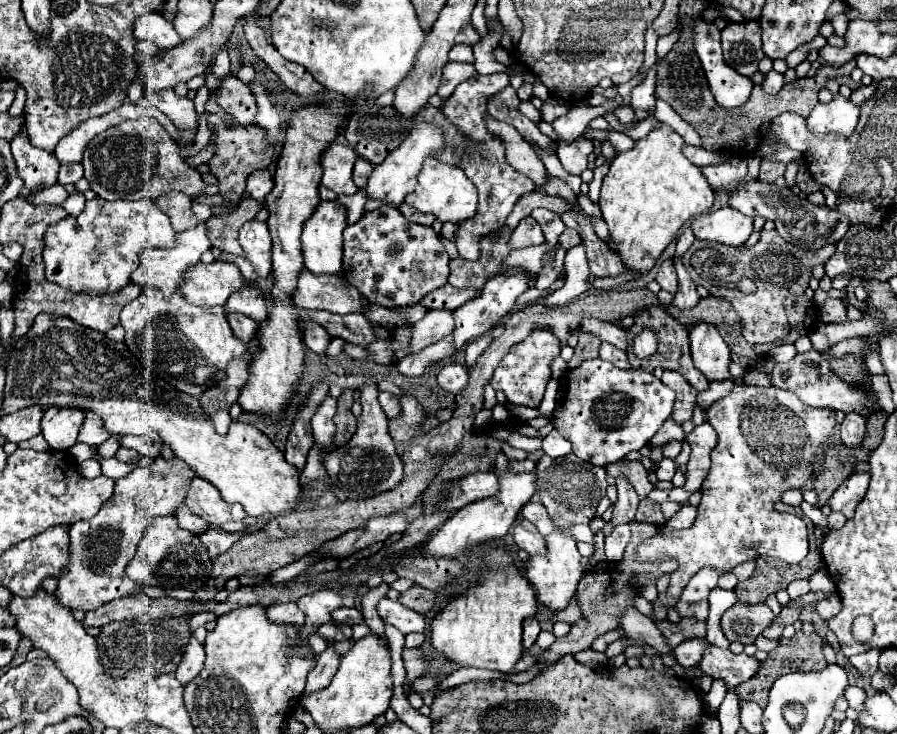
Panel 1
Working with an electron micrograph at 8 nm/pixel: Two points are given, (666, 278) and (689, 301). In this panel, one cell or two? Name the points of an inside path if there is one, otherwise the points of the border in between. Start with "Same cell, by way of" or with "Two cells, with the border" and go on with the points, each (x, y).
Two cells, with the border (673, 260), (679, 284), (677, 292), (674, 294)

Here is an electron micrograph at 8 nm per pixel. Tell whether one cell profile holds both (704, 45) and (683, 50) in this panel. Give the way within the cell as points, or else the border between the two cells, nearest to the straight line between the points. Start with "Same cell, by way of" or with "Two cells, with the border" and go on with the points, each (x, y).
Two cells, with the border (688, 24), (689, 27), (693, 28), (694, 50), (697, 52), (698, 58), (702, 63), (710, 92), (712, 92), (715, 99)

